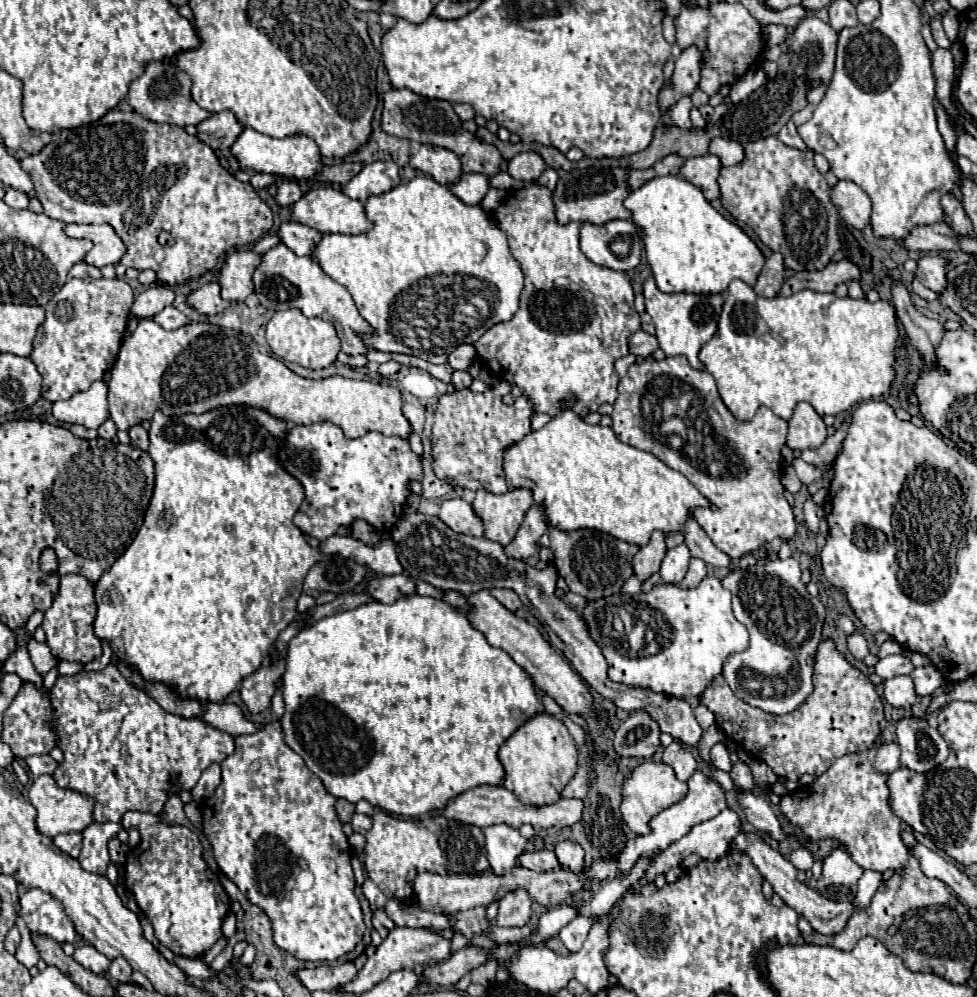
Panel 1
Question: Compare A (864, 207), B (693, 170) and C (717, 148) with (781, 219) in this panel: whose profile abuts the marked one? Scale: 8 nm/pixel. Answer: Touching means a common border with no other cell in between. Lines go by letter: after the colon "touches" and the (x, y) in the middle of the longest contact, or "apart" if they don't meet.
A: touches (834, 205)
B: touches (718, 182)
C: touches (740, 162)

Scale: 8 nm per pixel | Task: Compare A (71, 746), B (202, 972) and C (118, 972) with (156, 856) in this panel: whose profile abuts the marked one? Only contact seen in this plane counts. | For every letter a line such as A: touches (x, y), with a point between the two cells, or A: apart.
A: touches (138, 810)
B: touches (188, 956)
C: apart

